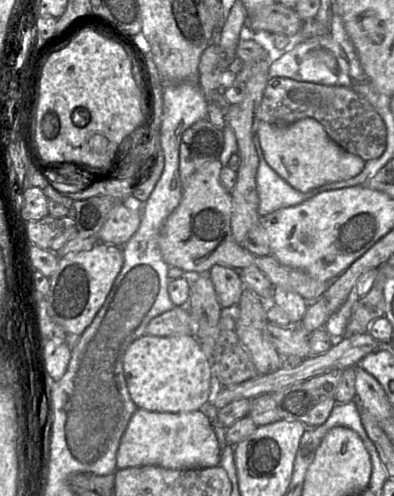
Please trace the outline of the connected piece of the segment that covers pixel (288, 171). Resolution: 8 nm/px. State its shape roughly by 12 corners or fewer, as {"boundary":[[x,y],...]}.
{"boundary":[[310,117],[259,121],[268,165],[300,192],[355,177],[361,157]]}

